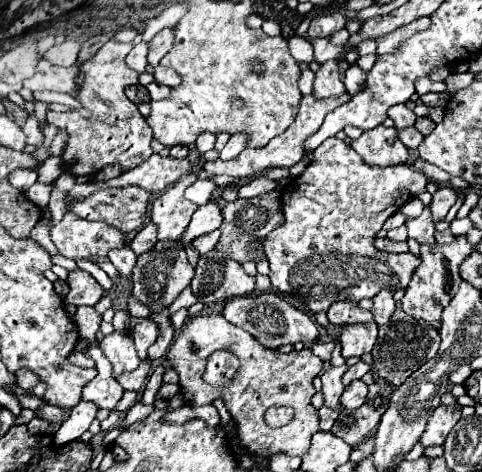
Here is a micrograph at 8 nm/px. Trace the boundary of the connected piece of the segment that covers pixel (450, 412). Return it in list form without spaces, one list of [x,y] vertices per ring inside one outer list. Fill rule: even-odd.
[[[453,404],[453,406],[439,406],[435,408],[433,416],[429,418],[427,422],[427,428],[425,432],[421,434],[421,444],[423,448],[429,448],[429,446],[439,446],[445,442],[447,434],[453,430],[453,426],[461,420],[461,406],[459,404]]]

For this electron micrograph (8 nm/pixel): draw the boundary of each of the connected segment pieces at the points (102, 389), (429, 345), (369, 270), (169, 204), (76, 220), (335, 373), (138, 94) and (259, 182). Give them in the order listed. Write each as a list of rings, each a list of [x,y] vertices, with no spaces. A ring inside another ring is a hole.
[[[95,342],[95,346],[89,350],[89,356],[95,360],[95,368],[97,368],[97,376],[85,384],[83,388],[83,400],[91,400],[97,404],[97,408],[105,408],[105,410],[113,410],[117,406],[117,402],[123,396],[123,388],[117,380],[113,380],[111,376],[111,362],[107,362],[107,358],[103,356],[99,342]]]
[[[397,290],[395,294],[395,302],[397,302],[397,310],[395,316],[391,318],[389,324],[379,326],[379,338],[375,348],[371,350],[375,364],[373,364],[373,372],[387,380],[393,386],[399,386],[401,382],[405,382],[407,376],[411,376],[421,364],[425,364],[429,358],[433,358],[437,354],[439,348],[439,332],[435,328],[431,328],[429,324],[423,324],[423,320],[415,320],[413,316],[405,314],[403,308],[399,308],[399,300],[405,296],[405,290]]]
[[[335,136],[327,138],[313,152],[313,156],[315,158],[305,168],[305,172],[283,188],[281,198],[283,198],[285,224],[273,230],[263,244],[271,268],[269,274],[271,288],[283,294],[289,302],[309,308],[311,314],[327,312],[331,304],[341,300],[361,302],[363,298],[373,298],[383,288],[387,290],[407,288],[411,272],[415,272],[415,268],[421,264],[421,258],[415,258],[411,252],[407,254],[383,252],[377,250],[373,242],[375,234],[383,228],[385,220],[393,216],[405,202],[425,192],[429,180],[421,172],[409,168],[407,164],[393,170],[375,170],[363,164],[363,160],[355,154],[355,150],[347,142]]]
[[[193,174],[183,176],[177,184],[157,196],[151,204],[151,222],[157,226],[159,241],[179,240],[183,230],[187,228],[197,206],[189,202],[183,192],[195,180]]]
[[[67,212],[63,220],[51,228],[51,240],[59,254],[71,260],[91,260],[93,256],[107,258],[109,250],[127,246],[123,230],[107,222],[83,220],[73,212]]]
[[[339,366],[339,368],[329,368],[323,376],[321,376],[321,382],[323,382],[323,400],[325,400],[325,406],[327,408],[333,408],[333,410],[343,410],[339,398],[343,394],[343,384],[341,384],[341,376],[343,372],[347,370],[349,366]]]
[[[140,84],[127,87],[126,94],[127,94],[127,97],[137,105],[143,102],[151,101],[151,98],[146,88],[144,86],[141,86]]]
[[[259,177],[254,179],[246,186],[241,187],[238,190],[238,196],[242,198],[253,198],[260,196],[265,192],[271,191],[276,187],[279,188],[278,181],[276,185],[276,181],[269,180],[268,178]]]

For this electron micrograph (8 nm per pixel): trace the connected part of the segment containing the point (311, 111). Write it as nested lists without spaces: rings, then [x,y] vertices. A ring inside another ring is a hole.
[[[311,94],[303,98],[301,102],[301,108],[299,108],[299,114],[295,118],[295,122],[281,134],[277,136],[275,140],[271,140],[267,146],[263,148],[245,148],[237,158],[229,160],[229,162],[223,162],[223,160],[215,160],[215,162],[207,162],[207,172],[209,174],[229,174],[231,178],[245,178],[245,176],[253,176],[255,172],[259,170],[265,170],[265,168],[271,168],[271,166],[279,166],[279,168],[291,168],[293,164],[297,164],[301,158],[303,158],[303,148],[305,148],[305,140],[309,136],[313,136],[321,124],[323,124],[323,118],[335,110],[337,106],[341,106],[348,102],[351,99],[351,96],[343,94],[342,96],[335,98],[327,98],[327,100],[315,100]]]

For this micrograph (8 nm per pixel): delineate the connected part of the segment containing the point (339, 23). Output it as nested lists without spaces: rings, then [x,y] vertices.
[[[339,12],[319,14],[319,16],[315,16],[311,20],[311,26],[307,30],[307,36],[309,38],[321,38],[321,36],[329,38],[333,32],[341,30],[345,26],[345,22],[347,22],[347,18],[343,14],[339,14]]]

